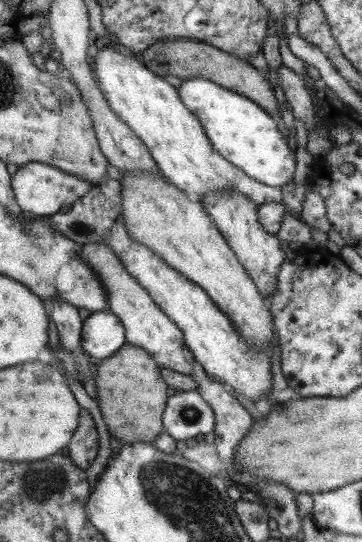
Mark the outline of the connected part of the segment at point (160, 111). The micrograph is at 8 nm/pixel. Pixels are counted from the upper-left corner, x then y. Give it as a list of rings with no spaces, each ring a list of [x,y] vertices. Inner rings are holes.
[[[105,45],[102,49],[99,49],[97,57],[91,60],[91,64],[97,86],[104,95],[105,101],[109,104],[109,108],[145,143],[153,160],[157,163],[157,167],[173,186],[187,194],[195,192],[199,195],[199,200],[207,195],[213,195],[213,193],[221,193],[227,187],[233,187],[239,193],[243,193],[245,197],[249,197],[249,201],[257,205],[257,208],[263,203],[269,202],[285,205],[283,192],[281,192],[282,187],[267,186],[254,181],[253,178],[247,176],[231,162],[225,160],[213,148],[213,143],[207,138],[207,133],[205,133],[201,121],[185,107],[179,97],[177,88],[165,81],[161,75],[149,70],[140,56],[133,55],[120,47],[113,49],[111,46]]]

